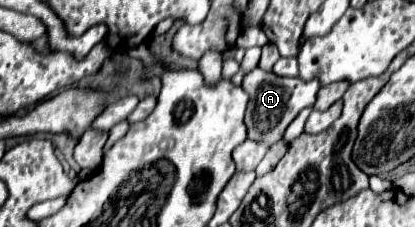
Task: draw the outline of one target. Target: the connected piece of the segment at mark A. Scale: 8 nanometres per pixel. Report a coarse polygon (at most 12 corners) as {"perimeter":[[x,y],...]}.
{"perimeter":[[259,66],[243,76],[247,136],[269,146],[319,82],[283,78]]}

